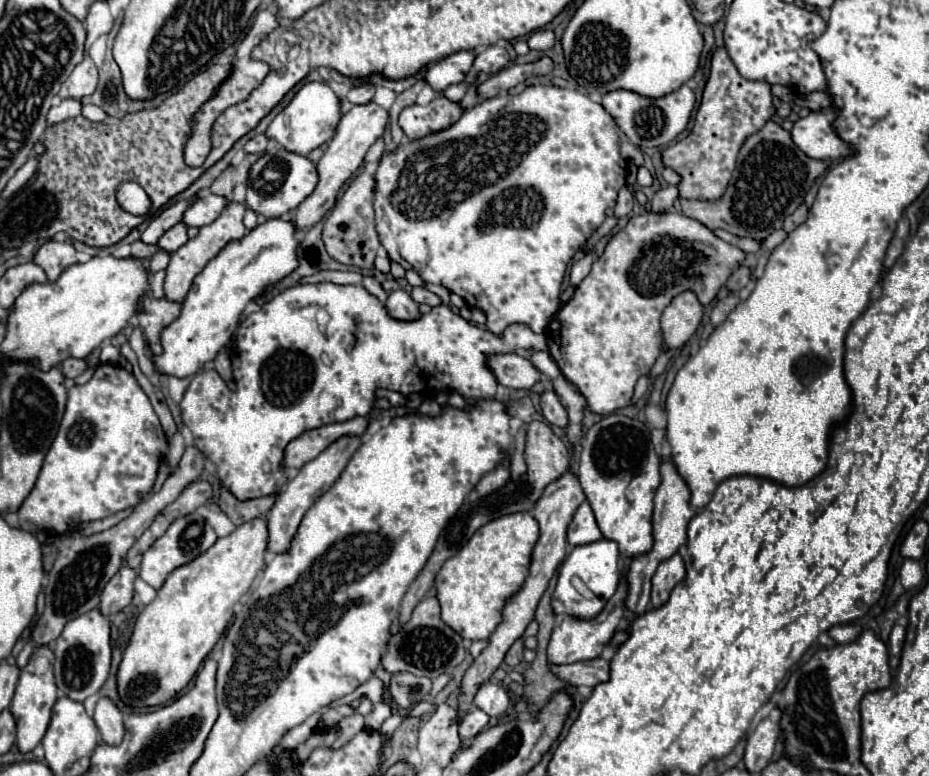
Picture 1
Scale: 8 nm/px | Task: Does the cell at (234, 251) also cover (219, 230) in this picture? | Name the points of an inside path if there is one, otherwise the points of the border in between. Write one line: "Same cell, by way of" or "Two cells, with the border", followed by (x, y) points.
Two cells, with the border (182, 303), (191, 289), (195, 276), (202, 272), (203, 268), (231, 240), (240, 240), (248, 231)

